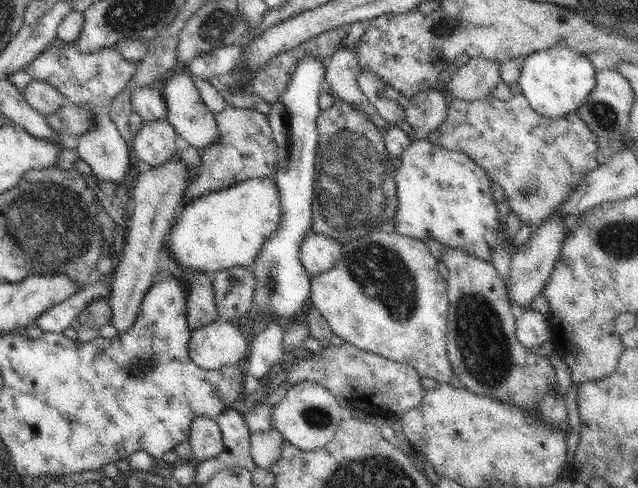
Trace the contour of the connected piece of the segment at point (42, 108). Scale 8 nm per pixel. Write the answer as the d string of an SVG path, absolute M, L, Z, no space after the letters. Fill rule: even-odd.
M45 81L31 82L21 94L31 108L45 117L55 115L64 106L64 97Z

